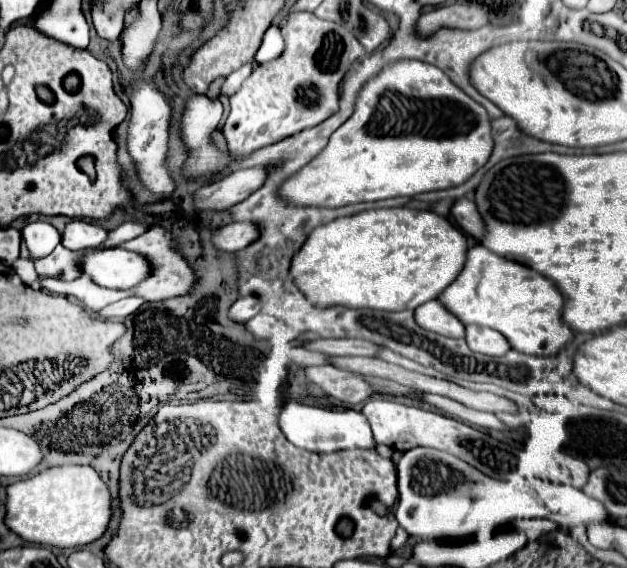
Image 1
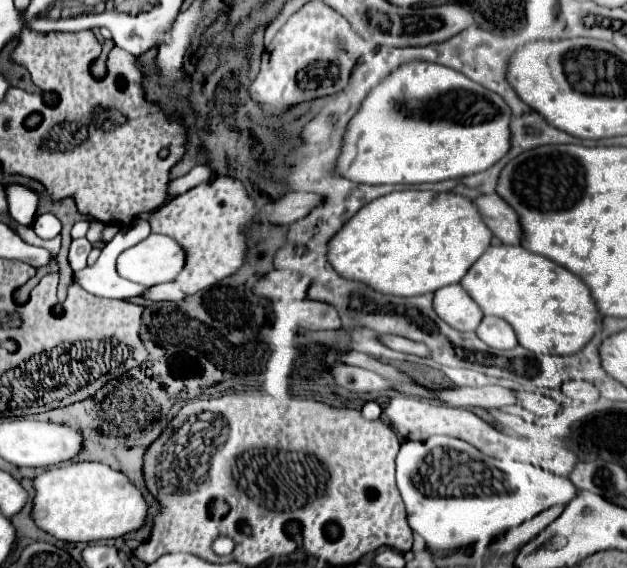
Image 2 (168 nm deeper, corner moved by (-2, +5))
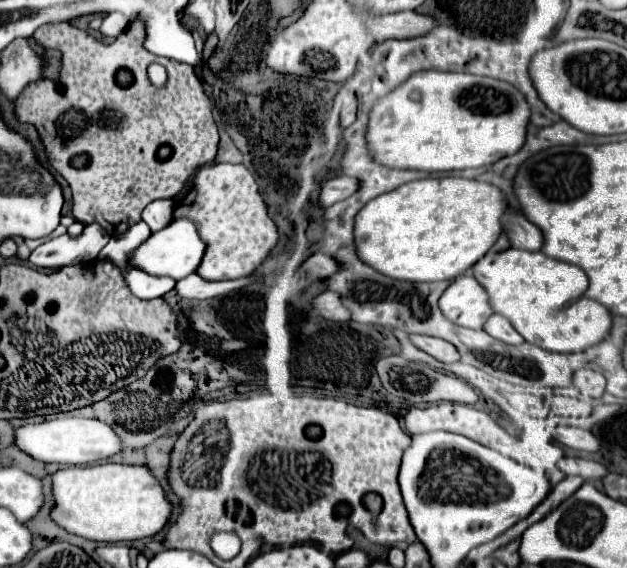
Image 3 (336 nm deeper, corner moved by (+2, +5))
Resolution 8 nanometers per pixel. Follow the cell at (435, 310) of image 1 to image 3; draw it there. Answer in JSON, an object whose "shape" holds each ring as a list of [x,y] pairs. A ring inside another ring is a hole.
{"shape":[[[469,275],[457,277],[445,289],[439,299],[439,307],[449,321],[469,329],[481,329],[487,317],[493,313],[487,293],[477,283],[477,279]]]}

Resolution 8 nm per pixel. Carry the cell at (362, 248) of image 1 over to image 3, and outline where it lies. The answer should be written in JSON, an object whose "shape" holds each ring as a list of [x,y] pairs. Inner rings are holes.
{"shape":[[[419,179],[405,183],[385,195],[369,201],[355,217],[355,253],[377,273],[397,281],[411,283],[435,283],[451,281],[463,275],[471,265],[475,265],[501,235],[499,219],[505,209],[505,199],[501,191],[489,183],[479,183],[473,179]]]}

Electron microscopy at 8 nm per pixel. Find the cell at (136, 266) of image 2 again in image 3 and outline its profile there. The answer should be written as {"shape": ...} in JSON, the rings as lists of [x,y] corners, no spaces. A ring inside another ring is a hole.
{"shape":[[[175,219],[165,229],[151,233],[143,245],[139,245],[131,257],[129,265],[135,265],[135,269],[143,269],[145,273],[151,273],[153,277],[171,277],[171,279],[183,279],[197,271],[201,257],[205,253],[205,243],[197,235],[195,223],[189,219]]]}

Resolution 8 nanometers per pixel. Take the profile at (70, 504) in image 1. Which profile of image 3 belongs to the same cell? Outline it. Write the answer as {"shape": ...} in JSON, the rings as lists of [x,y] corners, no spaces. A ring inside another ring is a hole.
{"shape":[[[101,463],[59,469],[51,475],[51,491],[55,499],[51,519],[67,533],[91,541],[117,543],[151,537],[163,529],[171,511],[163,487],[143,465]]]}

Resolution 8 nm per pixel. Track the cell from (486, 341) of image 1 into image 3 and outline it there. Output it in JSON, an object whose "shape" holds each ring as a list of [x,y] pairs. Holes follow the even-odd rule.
{"shape":[[[491,315],[487,319],[487,323],[483,325],[483,331],[487,335],[491,335],[493,339],[499,339],[507,345],[521,345],[523,343],[523,337],[511,327],[511,323],[503,315]]]}

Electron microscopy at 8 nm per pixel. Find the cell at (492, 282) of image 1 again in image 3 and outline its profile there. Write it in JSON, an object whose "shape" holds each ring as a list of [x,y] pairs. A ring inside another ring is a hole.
{"shape":[[[513,247],[503,253],[489,251],[473,265],[473,277],[489,295],[493,313],[507,317],[527,343],[547,351],[583,351],[603,341],[611,329],[611,311],[585,295],[589,285],[585,271],[577,265],[551,259],[541,251],[533,253]]]}

